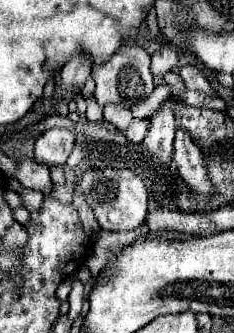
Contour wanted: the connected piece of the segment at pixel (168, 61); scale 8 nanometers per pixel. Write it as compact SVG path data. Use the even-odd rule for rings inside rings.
M163 44L161 50L157 50L151 56L151 72L153 76L163 76L167 74L179 60L179 52L177 48L173 48L173 44Z

